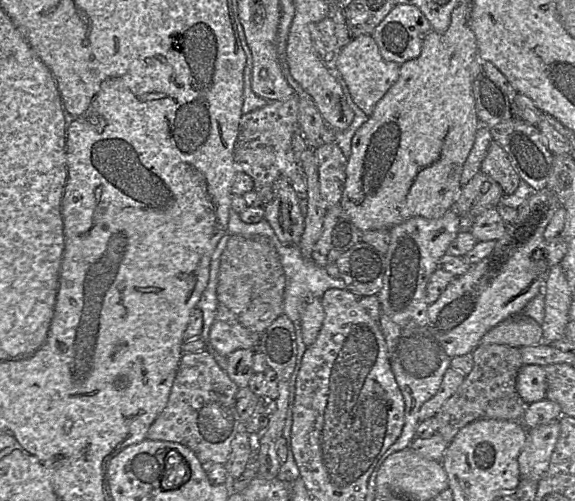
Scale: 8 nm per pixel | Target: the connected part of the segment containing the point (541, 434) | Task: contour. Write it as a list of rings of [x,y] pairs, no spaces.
[[[559,420],[527,431],[526,442],[518,458],[520,479],[541,480],[548,469],[559,434]]]

